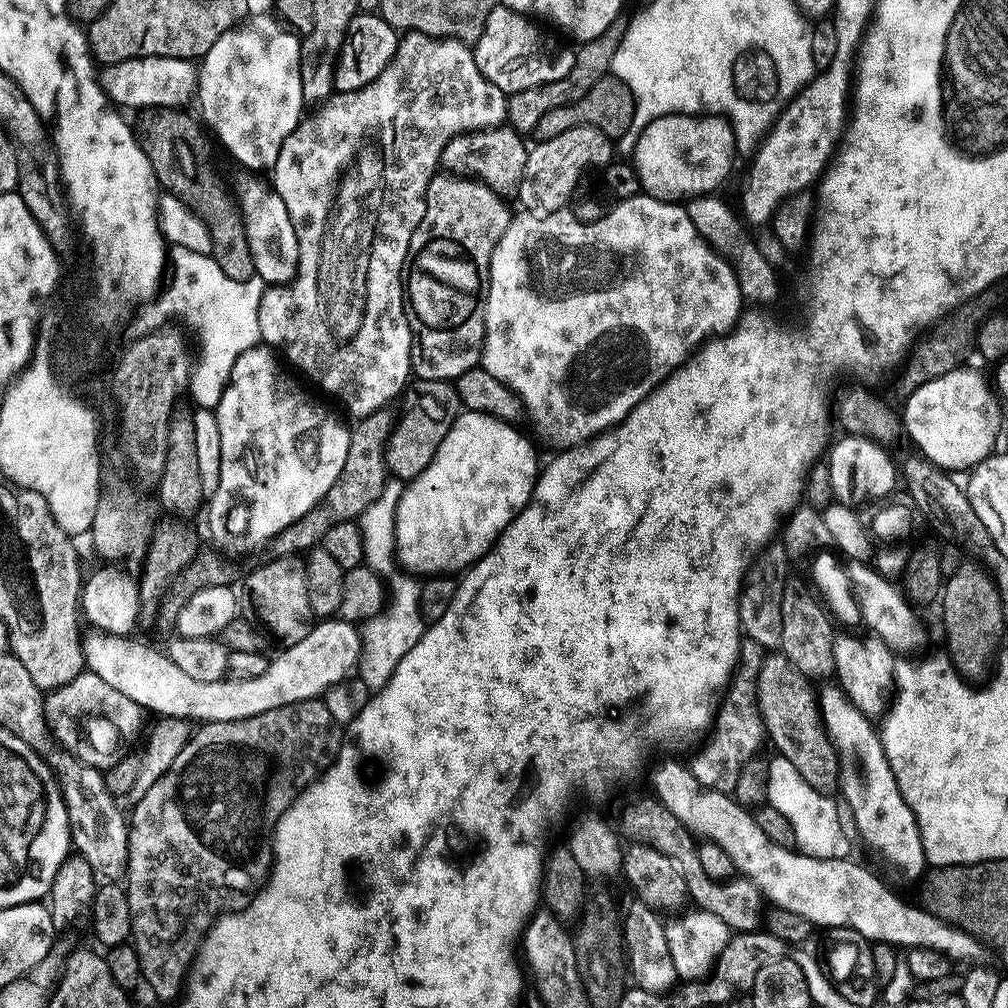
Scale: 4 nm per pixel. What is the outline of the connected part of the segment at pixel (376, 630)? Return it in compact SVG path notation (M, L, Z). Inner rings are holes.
M388 479L382 494L370 504L359 518L360 529L364 534L364 564L373 568L382 580L396 593L391 593L387 608L379 615L363 621L363 653L360 656L358 678L366 682L369 693L380 692L382 686L390 682L398 662L410 654L410 650L422 638L426 621L420 609L421 581L411 571L405 570L396 552L396 511L404 493L405 481Z

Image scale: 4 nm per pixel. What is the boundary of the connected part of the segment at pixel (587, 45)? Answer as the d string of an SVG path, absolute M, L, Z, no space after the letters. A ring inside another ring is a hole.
M618 15L614 18L614 22L610 22L605 32L598 34L598 38L583 41L575 49L576 61L574 66L570 66L570 74L566 74L566 78L558 78L558 82L511 93L508 96L507 127L521 134L535 133L538 122L549 110L555 110L557 106L570 106L570 102L578 102L578 98L582 98L582 94L586 94L586 90L590 90L594 82L598 82L611 73L614 54L626 34L629 23L627 15Z

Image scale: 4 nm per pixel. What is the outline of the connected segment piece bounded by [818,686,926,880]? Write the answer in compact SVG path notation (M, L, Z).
M839 686L824 688L818 692L820 705L820 719L824 721L824 728L828 732L828 740L836 751L836 758L840 763L840 778L838 792L844 795L848 808L852 811L852 820L856 823L856 832L864 839L864 844L876 856L881 856L892 868L897 868L906 879L912 880L923 877L926 872L924 859L924 841L920 839L920 827L916 824L915 815L910 806L903 800L899 792L899 784L891 772L890 762L883 750L877 729L872 729L873 721L859 712L844 689Z

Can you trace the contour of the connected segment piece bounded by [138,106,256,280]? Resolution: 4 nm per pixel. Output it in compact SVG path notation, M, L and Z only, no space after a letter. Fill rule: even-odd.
M149 108L139 113L138 139L141 148L150 150L155 183L175 194L208 227L212 243L211 256L223 273L229 278L249 279L256 275L256 267L246 242L241 205L233 189L231 192L227 182L216 173L216 164L212 161L213 141L206 135L201 121L195 115L192 117L179 112L178 108Z

